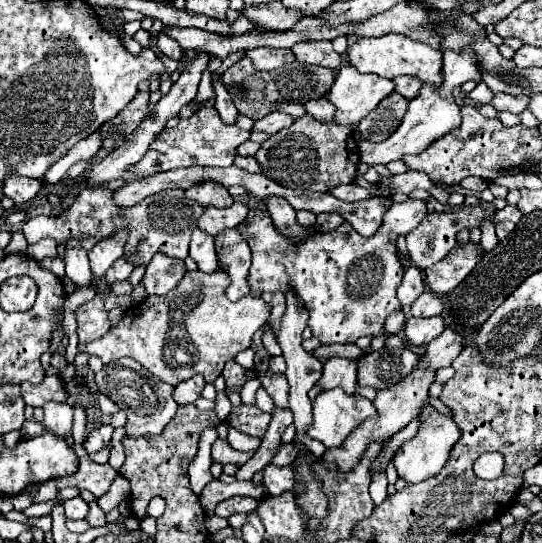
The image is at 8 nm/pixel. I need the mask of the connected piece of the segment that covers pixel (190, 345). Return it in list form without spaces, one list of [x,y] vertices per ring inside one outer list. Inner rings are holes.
[[[199,269],[187,271],[181,283],[167,297],[147,297],[145,303],[135,307],[135,311],[133,307],[127,309],[117,327],[85,345],[83,351],[101,357],[103,363],[131,357],[149,373],[173,387],[197,373],[203,375],[207,383],[213,383],[221,375],[223,365],[241,349],[249,347],[255,331],[269,319],[269,305],[263,299],[247,295],[237,303],[231,303],[225,297],[227,285],[229,277],[223,271],[215,271],[211,275]],[[177,297],[187,297],[193,301],[191,309],[173,311],[171,305]]]

